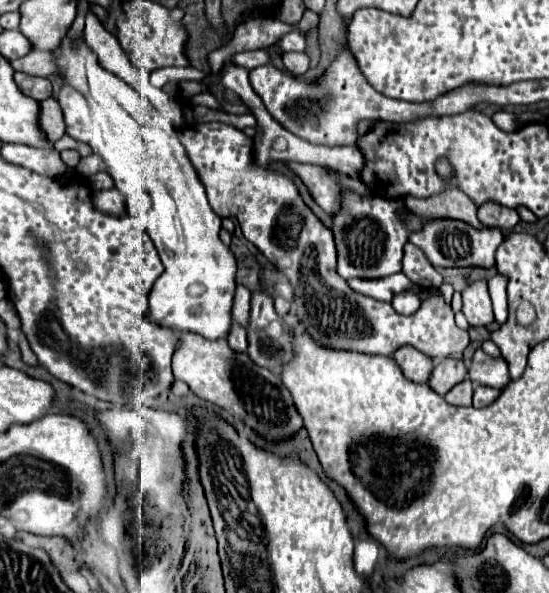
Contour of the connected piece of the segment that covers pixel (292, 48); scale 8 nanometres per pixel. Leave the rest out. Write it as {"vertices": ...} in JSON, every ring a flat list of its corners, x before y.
{"vertices":[[301,32,285,34,281,40,275,42,275,46,279,48,279,54,285,54,285,52,305,52,305,48,307,48,305,36]]}

